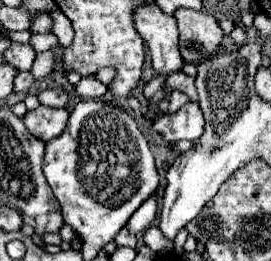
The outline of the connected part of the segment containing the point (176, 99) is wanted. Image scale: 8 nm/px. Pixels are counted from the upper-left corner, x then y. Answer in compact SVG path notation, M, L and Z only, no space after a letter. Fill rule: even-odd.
M173 90L169 94L169 112L177 112L181 106L185 106L189 102L189 96L179 92L179 90Z

